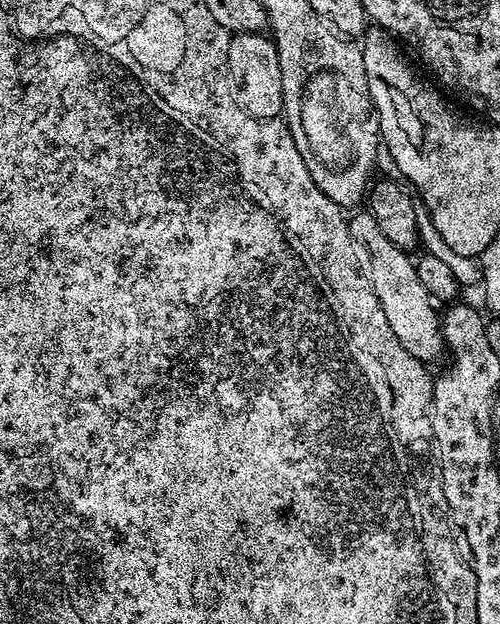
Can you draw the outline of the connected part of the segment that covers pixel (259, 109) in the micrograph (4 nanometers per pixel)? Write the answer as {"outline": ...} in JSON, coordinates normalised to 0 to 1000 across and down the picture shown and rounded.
{"outline":[[[514,51],[464,56],[450,107],[468,141],[466,152],[476,171],[484,173],[490,183],[516,192],[548,192],[564,181],[562,99],[548,63],[540,56]]]}

